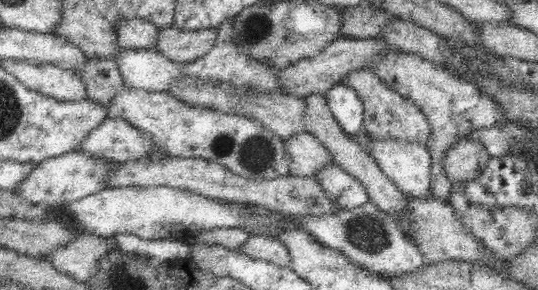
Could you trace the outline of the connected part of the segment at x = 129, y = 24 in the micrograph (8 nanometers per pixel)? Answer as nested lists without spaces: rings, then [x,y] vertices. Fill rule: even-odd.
[[[143,18],[123,19],[115,27],[117,42],[124,49],[154,49],[159,27]]]

